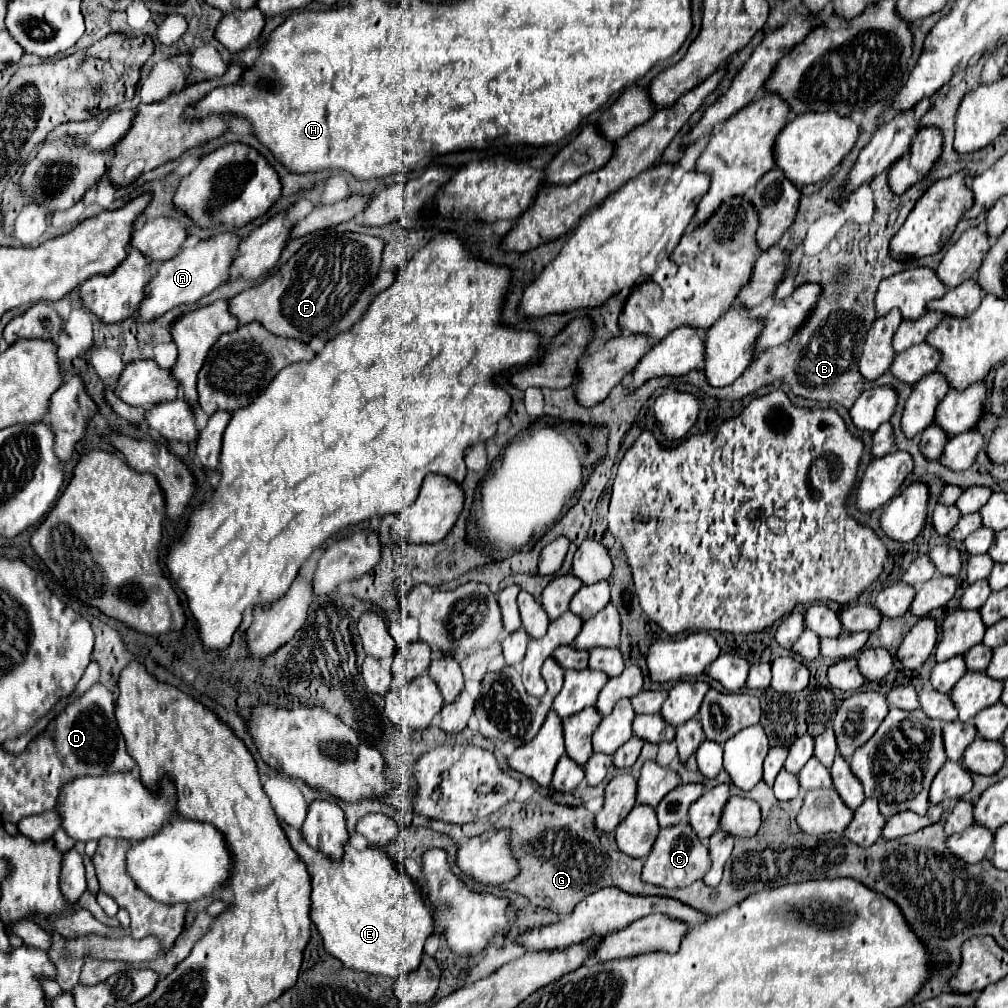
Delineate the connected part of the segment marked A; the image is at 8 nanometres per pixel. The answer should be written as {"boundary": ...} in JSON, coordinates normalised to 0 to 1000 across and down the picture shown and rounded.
{"boundary":[[[218,231],[204,239],[196,239],[192,245],[181,247],[169,259],[155,263],[153,275],[147,279],[143,287],[143,297],[139,299],[135,314],[139,318],[153,318],[155,314],[163,313],[165,309],[173,305],[194,301],[202,293],[210,291],[214,285],[218,285],[226,277],[228,261],[236,249],[236,241],[238,241],[238,235],[234,235],[232,231]]]}

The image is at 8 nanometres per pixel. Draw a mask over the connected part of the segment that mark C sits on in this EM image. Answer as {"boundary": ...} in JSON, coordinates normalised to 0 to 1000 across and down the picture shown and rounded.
{"boundary":[[[675,816],[663,822],[655,822],[649,840],[641,852],[641,858],[637,862],[637,874],[661,882],[673,882],[683,880],[688,874],[696,872],[698,866],[704,860],[704,848],[702,842],[696,838],[696,834],[690,830],[690,826],[685,822],[685,818]]]}

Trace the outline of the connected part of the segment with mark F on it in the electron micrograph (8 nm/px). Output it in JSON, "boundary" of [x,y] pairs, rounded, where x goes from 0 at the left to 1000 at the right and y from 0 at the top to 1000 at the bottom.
{"boundary":[[[325,229],[315,233],[300,243],[276,271],[228,297],[228,311],[238,322],[256,318],[276,334],[302,340],[308,340],[310,334],[325,338],[347,326],[365,307],[369,283],[375,275],[379,245],[381,241],[375,235],[359,231]]]}

